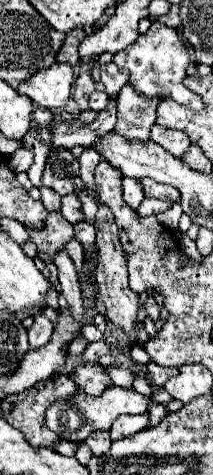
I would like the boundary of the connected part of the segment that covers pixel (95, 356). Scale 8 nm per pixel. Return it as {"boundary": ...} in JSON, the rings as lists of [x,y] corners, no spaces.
{"boundary":[[[102,339],[102,341],[96,341],[96,343],[90,343],[84,353],[80,355],[80,361],[82,363],[98,363],[98,359],[108,353],[108,343]]]}

